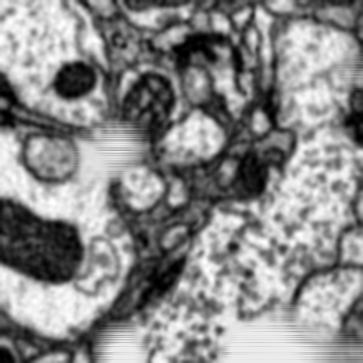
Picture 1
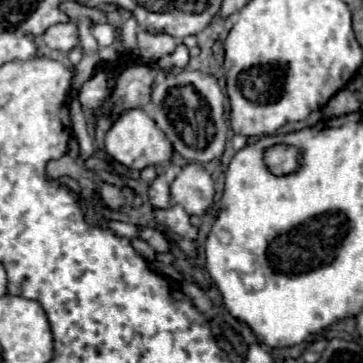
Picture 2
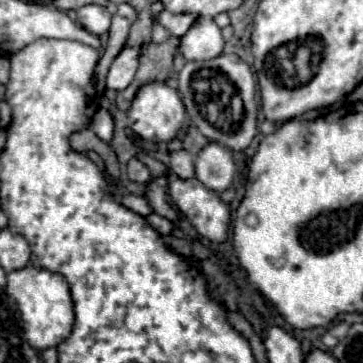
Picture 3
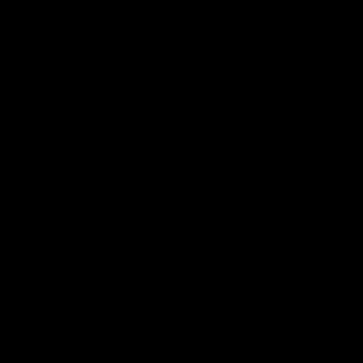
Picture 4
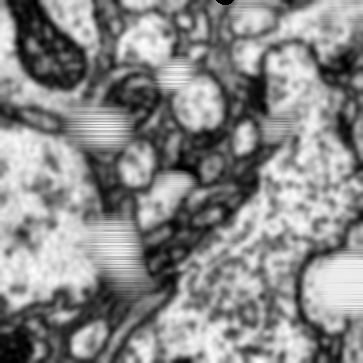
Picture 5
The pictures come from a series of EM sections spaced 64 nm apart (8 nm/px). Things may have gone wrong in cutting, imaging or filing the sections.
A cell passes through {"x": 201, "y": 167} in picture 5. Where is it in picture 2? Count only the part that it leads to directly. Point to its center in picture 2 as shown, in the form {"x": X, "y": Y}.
{"x": 112, "y": 197}

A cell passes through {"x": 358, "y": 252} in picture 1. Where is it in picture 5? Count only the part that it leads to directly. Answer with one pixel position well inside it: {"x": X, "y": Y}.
{"x": 361, "y": 235}

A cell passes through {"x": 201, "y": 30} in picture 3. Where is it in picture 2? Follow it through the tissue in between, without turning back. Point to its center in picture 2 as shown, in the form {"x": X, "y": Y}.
{"x": 179, "y": 58}

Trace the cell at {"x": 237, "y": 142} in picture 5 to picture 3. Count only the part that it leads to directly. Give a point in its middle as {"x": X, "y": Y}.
{"x": 102, "y": 126}

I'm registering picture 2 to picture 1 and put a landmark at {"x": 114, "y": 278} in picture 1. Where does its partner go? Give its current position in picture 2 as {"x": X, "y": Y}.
{"x": 223, "y": 284}

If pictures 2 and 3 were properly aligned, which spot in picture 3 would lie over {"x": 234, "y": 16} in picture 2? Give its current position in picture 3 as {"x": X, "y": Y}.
{"x": 262, "y": 0}

